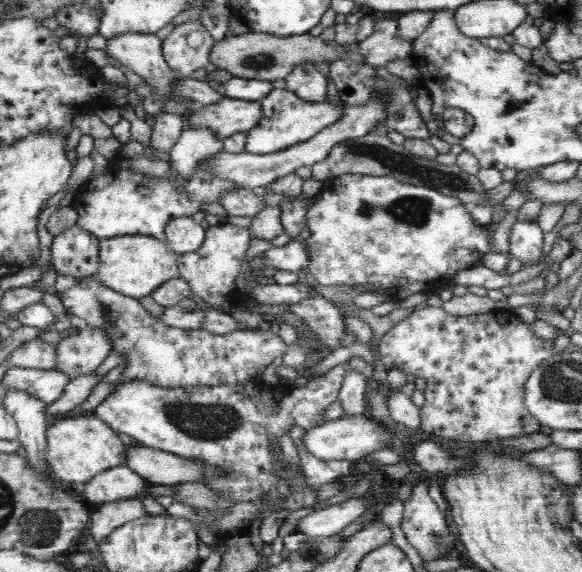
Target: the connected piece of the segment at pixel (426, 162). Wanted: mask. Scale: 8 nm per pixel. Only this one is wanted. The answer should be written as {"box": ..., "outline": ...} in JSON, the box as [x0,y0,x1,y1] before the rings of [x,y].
{"box":[312,131,502,214],"outline":[[[372,131],[363,137],[335,145],[323,161],[312,165],[312,177],[324,182],[331,177],[356,173],[372,176],[391,175],[401,181],[426,186],[446,196],[456,197],[468,206],[491,205],[493,214],[502,203],[502,201],[489,200],[485,196],[487,189],[479,178],[461,170],[457,164],[444,165],[436,160],[417,157],[407,151],[403,144],[398,145],[397,141],[389,139],[388,136],[375,135]]]}

